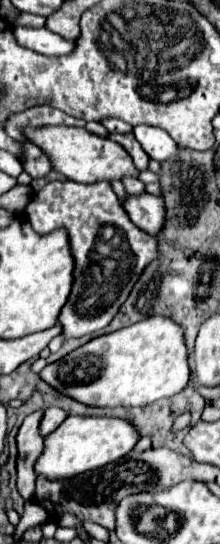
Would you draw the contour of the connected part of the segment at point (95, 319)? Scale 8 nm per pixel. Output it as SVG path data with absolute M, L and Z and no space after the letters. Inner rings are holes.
M48 182L34 194L32 202L26 206L26 216L30 218L32 228L40 234L48 234L56 228L66 228L70 236L76 268L70 298L60 312L64 338L80 338L102 330L114 318L120 304L128 298L128 292L140 278L144 266L158 258L156 238L140 232L140 228L136 228L128 220L128 214L120 206L118 196L112 192L112 186L108 182ZM106 226L114 230L114 240L98 240L102 228Z

